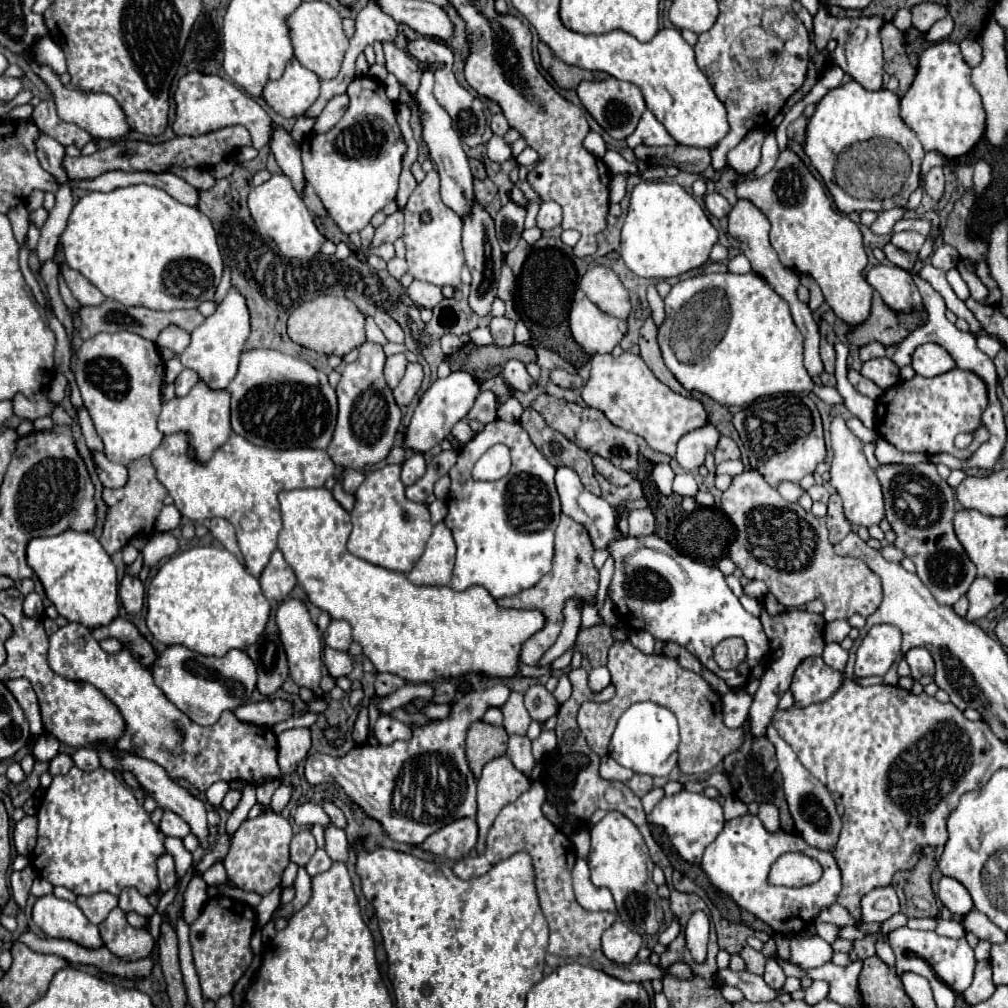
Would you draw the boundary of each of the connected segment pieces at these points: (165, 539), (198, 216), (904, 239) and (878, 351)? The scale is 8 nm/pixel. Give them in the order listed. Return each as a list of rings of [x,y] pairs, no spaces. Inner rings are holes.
[[[161,533],[157,537],[151,537],[149,543],[143,547],[145,565],[157,565],[163,557],[171,557],[177,551],[177,539],[169,533]]]
[[[139,183],[139,185],[129,185],[129,187],[117,187],[113,191],[107,191],[107,193],[87,193],[71,211],[69,215],[69,223],[67,223],[67,229],[63,231],[61,235],[61,241],[63,241],[63,253],[65,253],[65,263],[71,267],[71,269],[77,269],[81,275],[85,275],[107,299],[113,299],[113,301],[119,301],[123,305],[141,305],[141,307],[147,307],[147,309],[157,309],[157,311],[173,311],[173,309],[195,309],[199,303],[203,301],[211,301],[215,291],[217,291],[217,285],[221,281],[221,273],[223,273],[223,259],[221,259],[221,251],[219,251],[219,245],[217,245],[217,233],[213,229],[213,223],[209,221],[207,215],[203,215],[199,209],[195,207],[189,207],[189,205],[183,205],[179,203],[177,199],[173,199],[167,191],[159,189],[159,187],[151,187],[151,185],[145,185],[145,183]]]
[[[903,231],[903,233],[893,233],[891,237],[891,243],[895,247],[901,247],[905,251],[919,251],[921,245],[925,243],[925,237],[921,233],[915,233],[915,231]]]
[[[869,343],[865,347],[861,347],[859,351],[861,361],[869,361],[869,359],[877,359],[877,357],[885,357],[885,347],[881,343]]]

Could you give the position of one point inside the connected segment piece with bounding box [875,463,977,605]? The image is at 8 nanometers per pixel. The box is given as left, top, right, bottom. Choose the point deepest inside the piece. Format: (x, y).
(919, 504)

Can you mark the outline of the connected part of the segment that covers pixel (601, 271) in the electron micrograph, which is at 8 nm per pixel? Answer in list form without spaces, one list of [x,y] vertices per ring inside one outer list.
[[[591,267],[579,281],[581,291],[605,313],[627,319],[631,313],[629,293],[621,285],[619,277],[609,267]]]

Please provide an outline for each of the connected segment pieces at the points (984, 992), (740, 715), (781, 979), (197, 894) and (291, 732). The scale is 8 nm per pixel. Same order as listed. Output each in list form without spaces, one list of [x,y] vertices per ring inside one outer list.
[[[979,961],[977,969],[975,969],[975,979],[969,985],[969,989],[963,993],[965,1001],[969,1005],[981,1003],[985,999],[989,999],[995,993],[995,983],[993,983],[993,971],[991,971],[991,963],[989,961]]]
[[[731,689],[723,699],[723,721],[727,727],[737,729],[748,717],[753,697],[745,689]]]
[[[767,959],[763,979],[765,979],[765,983],[767,983],[771,989],[775,989],[775,991],[779,991],[779,989],[783,987],[783,983],[785,983],[785,973],[783,973],[783,969],[777,965],[775,959]]]
[[[193,875],[185,887],[185,893],[183,893],[183,921],[187,925],[191,925],[197,915],[201,913],[201,909],[205,907],[209,895],[207,895],[207,883],[201,875]]]
[[[287,729],[277,735],[279,741],[279,767],[283,775],[293,773],[297,765],[307,757],[311,749],[311,731],[309,729]]]

